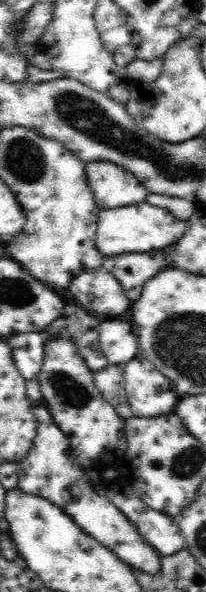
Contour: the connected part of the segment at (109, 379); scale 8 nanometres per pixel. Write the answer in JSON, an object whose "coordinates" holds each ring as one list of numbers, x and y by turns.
{"coordinates":[[108,364,106,368,94,372,96,388,104,400,113,403,116,412,127,419,133,416,132,407,126,404,126,392,123,385,123,370,121,365]]}

